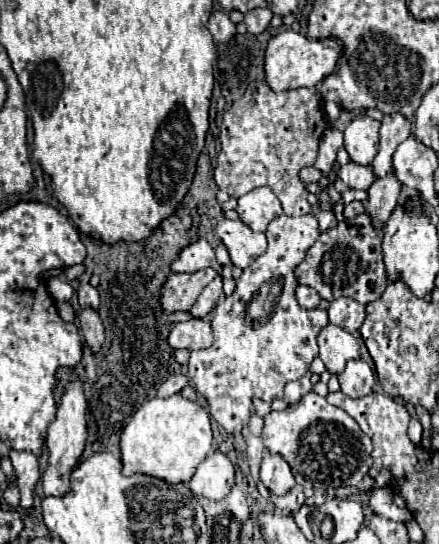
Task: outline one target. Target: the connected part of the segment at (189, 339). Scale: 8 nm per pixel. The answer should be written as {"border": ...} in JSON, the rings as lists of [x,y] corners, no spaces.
{"border":[[[206,318],[178,322],[168,336],[168,344],[172,348],[188,348],[188,350],[208,348],[212,344],[210,322]]]}

